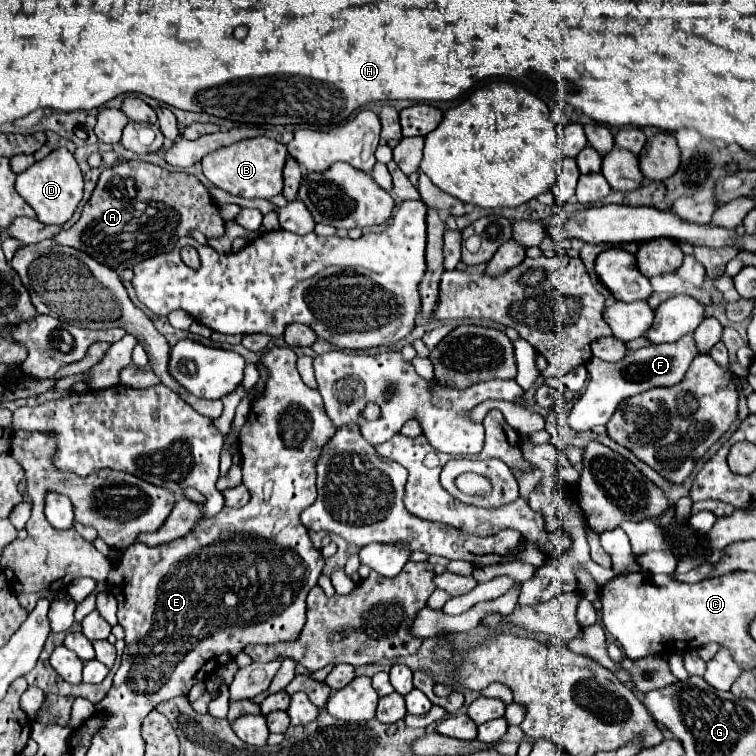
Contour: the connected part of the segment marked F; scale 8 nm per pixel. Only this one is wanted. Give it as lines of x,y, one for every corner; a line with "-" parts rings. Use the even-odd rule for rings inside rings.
684,334
678,342
672,344
650,344
646,348
640,348
632,354
626,354
622,360
618,362
604,362
600,358
592,358
590,362
586,362
586,370
590,372
590,382
586,386
584,396
580,396
580,400
576,402
576,406
572,408
572,412
566,418
566,426
574,428
574,430
588,430
594,428
598,424
608,424
608,420
612,418
614,410
618,408
618,404
630,396
642,394
650,388
658,388
658,386
674,386
678,382
682,382
682,378
686,376
686,370
690,368
690,362
698,356
698,348
694,342
692,334

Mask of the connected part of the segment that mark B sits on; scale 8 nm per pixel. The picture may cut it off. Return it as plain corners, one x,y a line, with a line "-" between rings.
256,136
250,140
240,140
236,144
224,146
206,154
202,158
204,176
220,190
230,192
242,198
272,198
282,192
282,168
286,162
288,150
284,144
268,138

